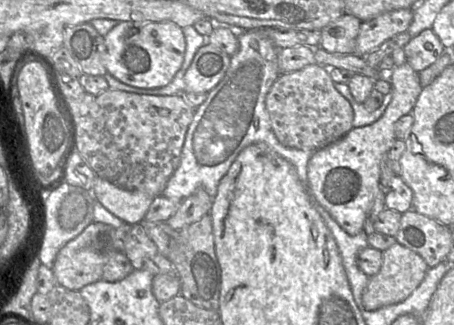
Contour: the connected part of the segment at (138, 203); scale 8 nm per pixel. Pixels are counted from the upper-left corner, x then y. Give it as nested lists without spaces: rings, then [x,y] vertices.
[[[96,176],[93,195],[110,213],[129,225],[141,223],[153,201],[142,191],[127,191]]]

